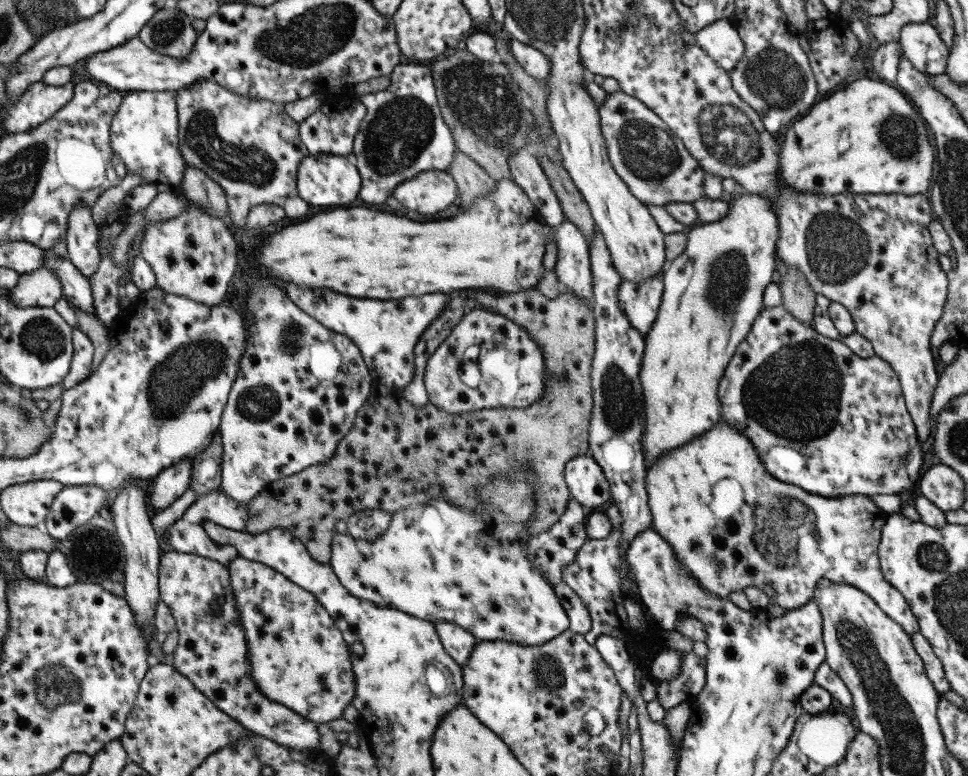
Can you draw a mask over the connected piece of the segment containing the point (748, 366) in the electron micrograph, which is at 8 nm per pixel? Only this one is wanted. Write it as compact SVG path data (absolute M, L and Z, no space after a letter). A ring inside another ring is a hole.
M765 306L757 314L747 336L735 349L733 357L727 364L721 376L716 391L717 401L721 404L720 421L739 432L747 441L753 444L757 450L757 456L761 464L765 466L765 472L777 478L779 482L785 482L797 489L807 492L807 494L820 495L822 498L841 498L850 495L862 497L874 496L875 494L896 495L907 492L911 487L916 487L923 472L923 452L921 450L922 441L916 436L914 425L911 422L910 414L907 412L902 398L902 391L895 372L877 356L863 359L851 353L849 347L842 340L825 338L815 331L809 324L801 324L797 318L779 306ZM825 436L825 448L807 448L807 444L815 438Z

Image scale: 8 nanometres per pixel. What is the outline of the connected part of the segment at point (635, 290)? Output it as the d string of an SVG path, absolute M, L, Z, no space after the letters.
M661 266L661 270L657 270L653 278L641 284L621 281L617 287L617 306L621 306L621 312L643 339L655 320L661 302L663 271L665 266Z

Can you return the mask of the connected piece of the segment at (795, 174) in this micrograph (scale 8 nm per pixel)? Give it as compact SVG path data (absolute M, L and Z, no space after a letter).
M857 79L825 99L812 104L807 114L787 128L781 141L779 182L793 192L817 194L925 194L932 177L933 148L927 140L926 122L892 84Z

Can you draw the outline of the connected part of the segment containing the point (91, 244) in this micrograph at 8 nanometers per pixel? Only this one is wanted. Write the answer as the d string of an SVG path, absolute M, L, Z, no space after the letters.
M85 202L75 204L75 209L69 211L64 238L66 258L87 280L100 261L98 229L99 226L93 222L91 211Z

